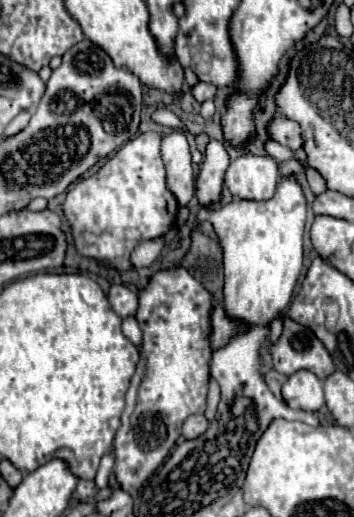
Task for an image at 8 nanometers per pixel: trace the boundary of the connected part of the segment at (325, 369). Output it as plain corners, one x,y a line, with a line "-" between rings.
284,322
284,332
276,346
272,346
274,368
280,374
294,374
298,370
310,370
320,380
326,380
336,368
312,330
298,322

